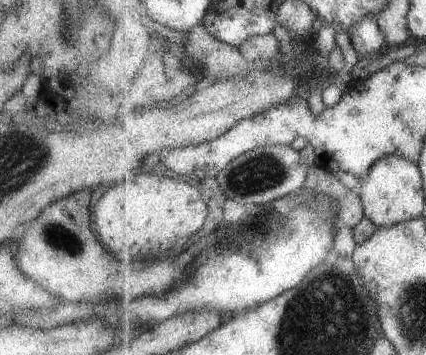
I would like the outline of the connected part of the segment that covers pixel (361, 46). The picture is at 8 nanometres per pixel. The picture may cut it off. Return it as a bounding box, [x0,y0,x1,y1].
[352,18,386,60]

